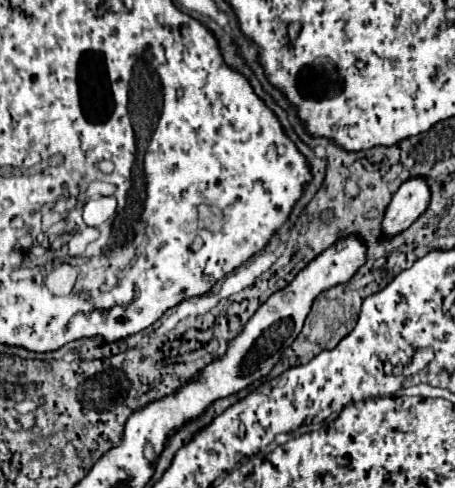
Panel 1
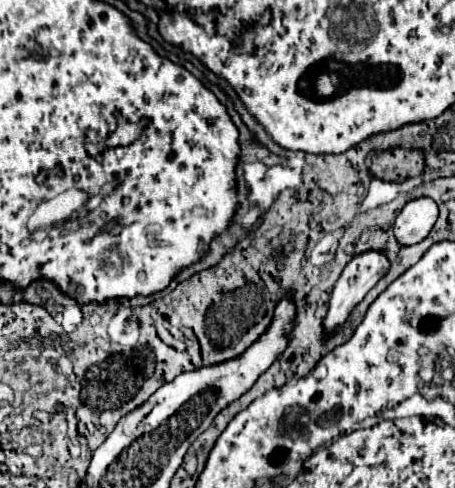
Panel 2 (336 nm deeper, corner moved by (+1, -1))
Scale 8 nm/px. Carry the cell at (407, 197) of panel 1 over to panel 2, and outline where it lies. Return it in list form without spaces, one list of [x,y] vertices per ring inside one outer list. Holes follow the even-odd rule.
[[[363,252],[355,256],[337,280],[327,316],[323,318],[323,332],[331,336],[349,318],[349,312],[365,298],[365,294],[387,274],[389,260],[383,252]]]

